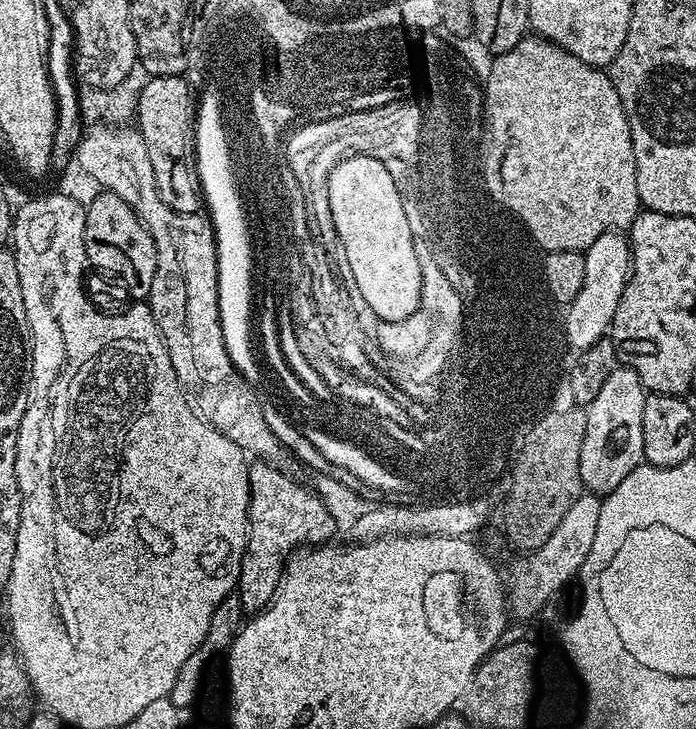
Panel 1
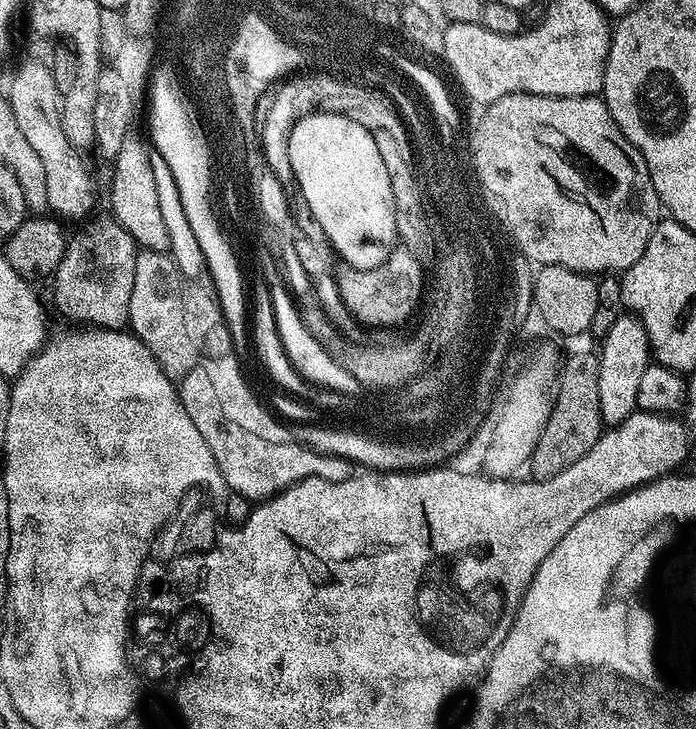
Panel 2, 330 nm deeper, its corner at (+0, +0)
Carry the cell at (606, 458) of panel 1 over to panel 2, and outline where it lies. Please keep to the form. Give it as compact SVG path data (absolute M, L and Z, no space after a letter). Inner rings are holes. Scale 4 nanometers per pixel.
M622 314L610 326L610 330L602 338L604 344L598 351L600 369L598 370L598 398L600 413L605 425L615 426L621 424L632 412L637 411L638 385L642 373L647 370L650 363L650 349L648 335L644 323L635 314Z

